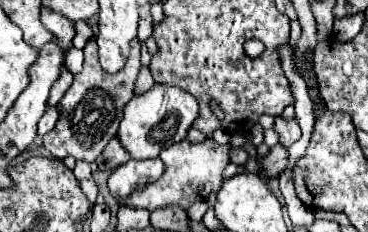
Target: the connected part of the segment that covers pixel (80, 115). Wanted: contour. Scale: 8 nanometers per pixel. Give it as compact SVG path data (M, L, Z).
M91 39L83 51L85 51L83 71L75 75L73 85L67 89L63 99L57 103L59 121L57 121L53 131L43 135L43 145L55 159L65 159L67 155L71 155L75 159L93 163L101 155L101 151L105 149L107 141L117 133L119 121L121 121L121 115L123 115L121 113L123 105L133 97L133 85L135 85L137 73L141 69L139 41L133 39L131 55L129 55L123 71L117 73L117 75L107 75L99 67L95 39Z

